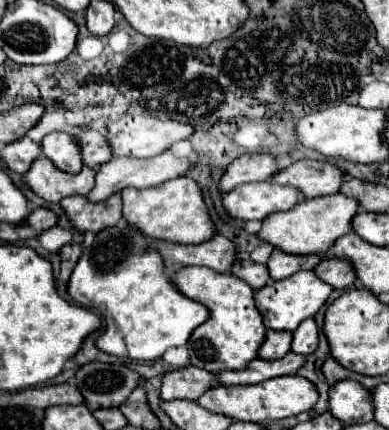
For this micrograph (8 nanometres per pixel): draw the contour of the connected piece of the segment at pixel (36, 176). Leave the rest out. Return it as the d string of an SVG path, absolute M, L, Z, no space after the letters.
M39 156L21 176L23 184L47 202L59 202L65 196L85 196L93 188L93 168L83 166L77 176L67 176L51 168L45 156Z

